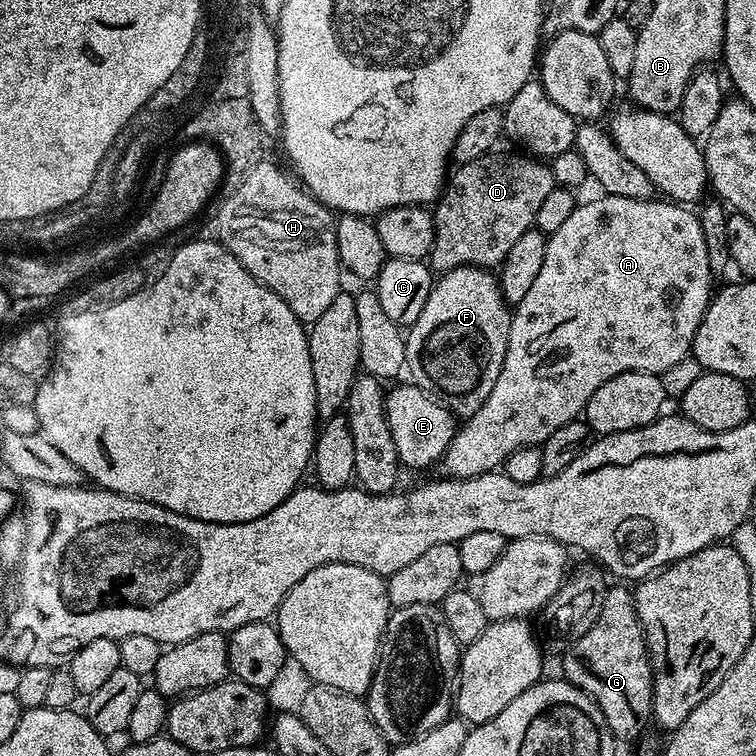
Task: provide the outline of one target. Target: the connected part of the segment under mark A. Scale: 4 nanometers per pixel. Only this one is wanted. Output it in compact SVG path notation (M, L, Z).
M607 194L598 196L597 200L588 200L585 204L584 201L577 203L574 214L570 214L570 218L566 218L566 222L562 222L562 226L558 226L558 230L554 230L548 236L546 259L542 261L542 271L538 273L538 279L530 286L526 298L522 298L522 302L515 305L512 313L504 369L498 374L498 382L494 382L494 390L490 390L490 398L482 402L480 409L473 416L467 417L462 426L457 427L456 437L444 451L442 467L448 471L445 473L449 477L465 480L471 476L480 476L483 472L497 471L503 465L504 459L514 454L514 450L539 446L546 438L550 438L550 434L554 434L554 430L558 430L558 426L566 426L566 422L577 419L590 402L594 390L602 386L602 382L623 372L661 374L686 359L691 353L694 334L706 314L708 301L714 295L714 277L710 270L706 240L703 238L703 230L697 213L691 207L677 204L667 198L639 200L638 198L618 198Z

